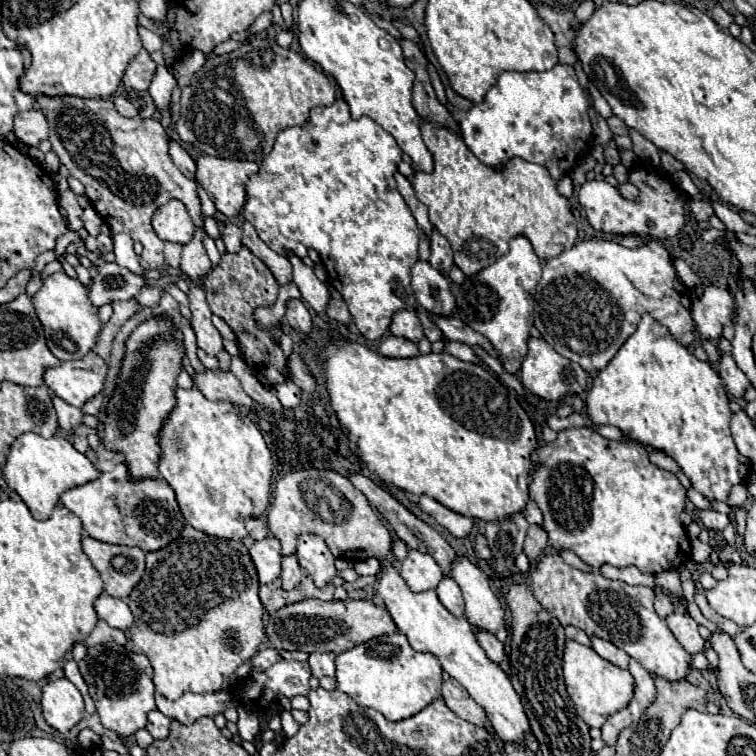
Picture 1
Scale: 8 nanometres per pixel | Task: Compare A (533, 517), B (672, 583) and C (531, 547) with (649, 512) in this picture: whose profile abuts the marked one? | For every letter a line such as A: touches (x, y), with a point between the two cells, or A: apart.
A: touches (539, 509)
B: touches (665, 569)
C: touches (547, 535)

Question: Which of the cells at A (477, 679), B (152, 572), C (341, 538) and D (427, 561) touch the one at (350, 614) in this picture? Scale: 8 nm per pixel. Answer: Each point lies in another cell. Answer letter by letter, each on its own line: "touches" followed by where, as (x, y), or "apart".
A: touches (389, 615)
B: touches (264, 627)
C: apart
D: apart

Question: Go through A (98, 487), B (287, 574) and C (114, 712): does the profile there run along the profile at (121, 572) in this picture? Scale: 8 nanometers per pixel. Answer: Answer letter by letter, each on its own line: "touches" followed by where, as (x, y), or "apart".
A: touches (113, 543)
B: apart
C: apart

